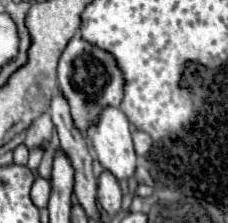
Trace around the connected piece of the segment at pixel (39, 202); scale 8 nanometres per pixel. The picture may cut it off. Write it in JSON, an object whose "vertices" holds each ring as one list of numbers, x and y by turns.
{"vertices":[[36,177,34,185,32,185,32,201,36,207,46,207,48,205,48,197,50,197,50,183,42,177]]}

